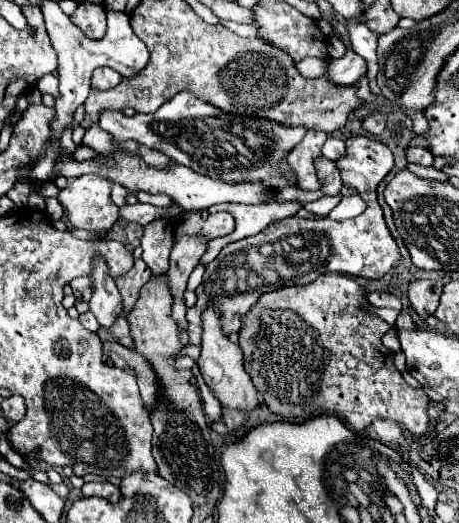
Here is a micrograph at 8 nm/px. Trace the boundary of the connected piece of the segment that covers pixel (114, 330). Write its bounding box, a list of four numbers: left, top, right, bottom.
[96,318,134,348]

